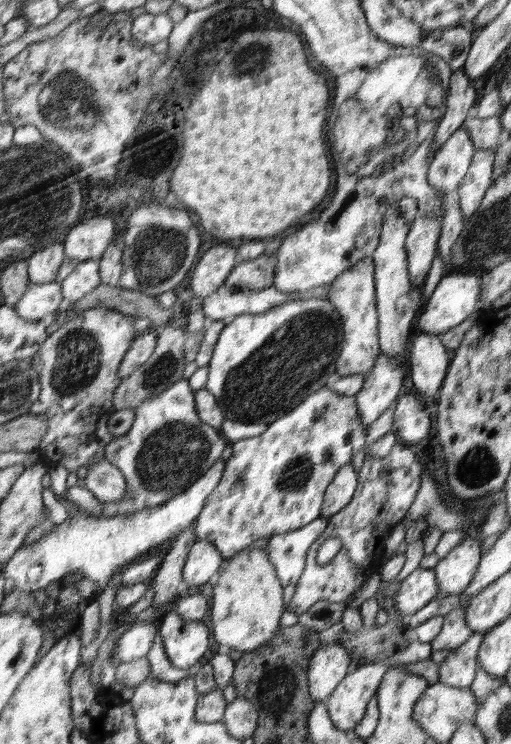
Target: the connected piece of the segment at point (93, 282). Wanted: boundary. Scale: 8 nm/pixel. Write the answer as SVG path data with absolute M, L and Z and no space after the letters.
M101 259L81 261L75 270L62 282L67 302L80 302L102 285Z

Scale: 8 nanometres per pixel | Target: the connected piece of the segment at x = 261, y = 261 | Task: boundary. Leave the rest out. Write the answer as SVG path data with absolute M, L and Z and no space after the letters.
M262 253L262 256L247 260L233 268L224 286L237 290L262 290L272 287L277 270L277 258L274 254Z

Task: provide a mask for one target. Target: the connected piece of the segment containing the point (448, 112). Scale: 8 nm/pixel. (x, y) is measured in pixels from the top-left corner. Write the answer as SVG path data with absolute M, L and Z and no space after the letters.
M464 68L454 71L450 77L447 91L447 107L439 125L436 125L437 132L431 142L431 150L438 150L448 139L462 126L466 119L468 110L474 106L478 90L474 89L472 82L464 72Z

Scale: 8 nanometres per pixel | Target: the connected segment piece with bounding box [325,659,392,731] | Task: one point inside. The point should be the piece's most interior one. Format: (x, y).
(347, 704)

